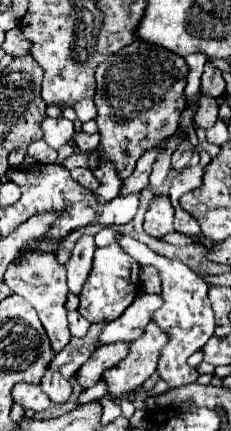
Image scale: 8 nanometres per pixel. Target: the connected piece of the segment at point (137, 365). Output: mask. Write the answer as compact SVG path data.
M151 321L149 329L145 329L145 333L131 343L129 355L103 373L109 397L119 399L121 393L141 387L143 381L157 371L159 353L167 343L169 335Z

